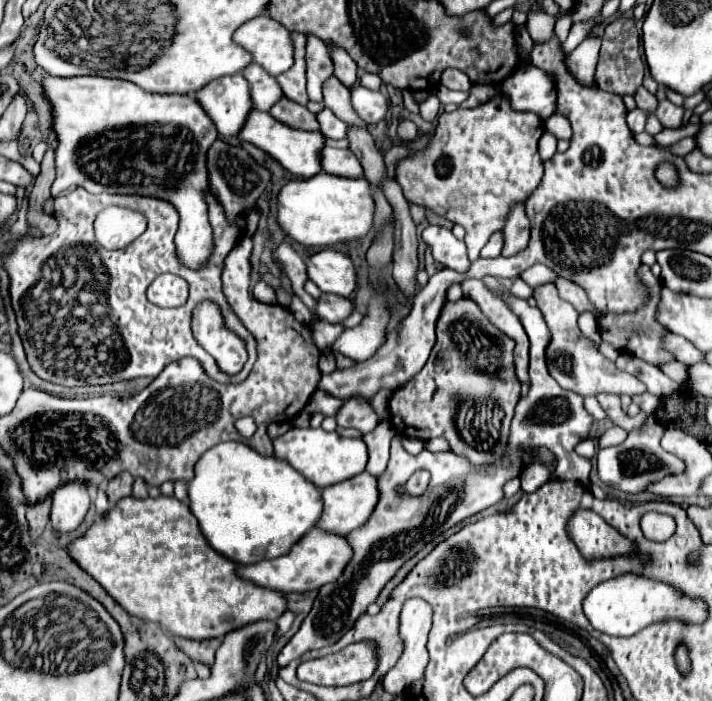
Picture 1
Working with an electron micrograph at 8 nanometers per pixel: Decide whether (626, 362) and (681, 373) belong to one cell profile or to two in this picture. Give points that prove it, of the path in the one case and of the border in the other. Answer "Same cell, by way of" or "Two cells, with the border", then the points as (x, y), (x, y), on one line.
Two cells, with the border (658, 365), (658, 367), (669, 378), (671, 378), (671, 380), (674, 380), (679, 386)

